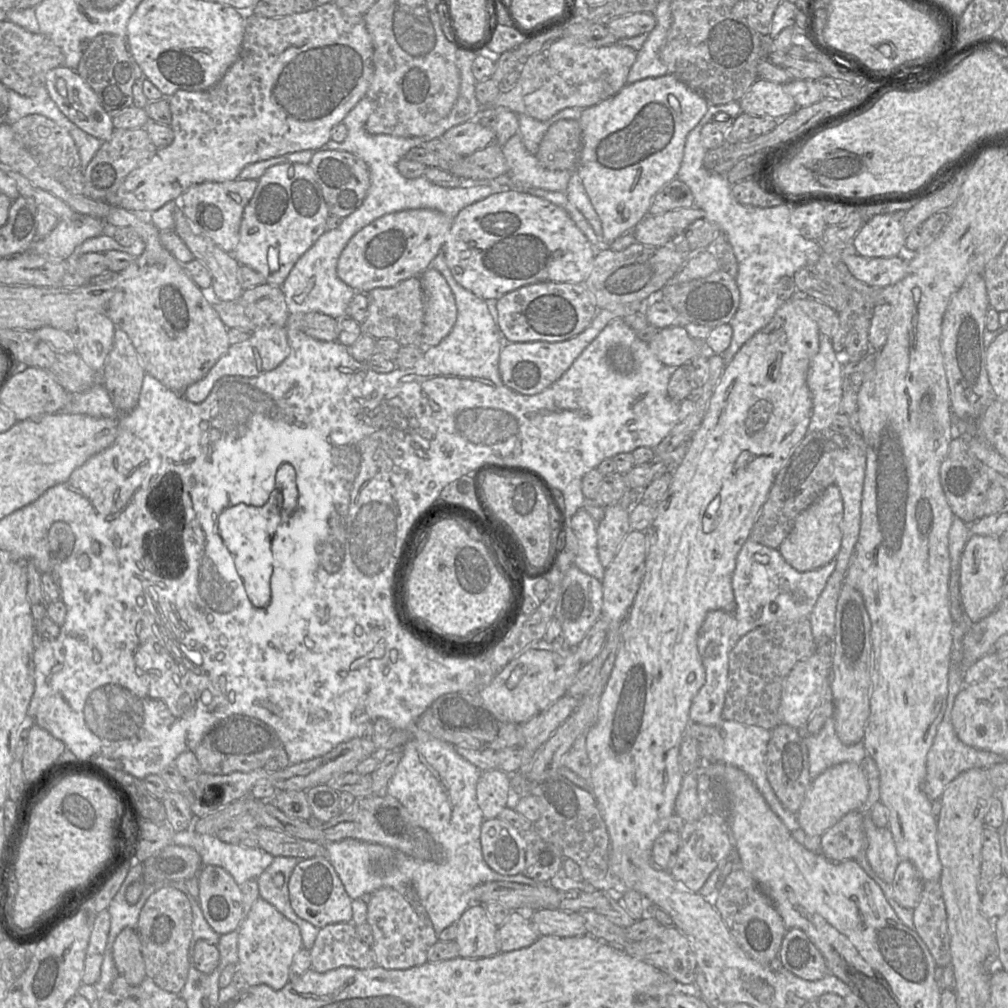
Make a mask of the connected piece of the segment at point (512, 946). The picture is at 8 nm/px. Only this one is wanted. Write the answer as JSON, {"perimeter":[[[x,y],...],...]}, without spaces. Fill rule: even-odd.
{"perimeter":[[[511,911],[507,920],[498,927],[498,940],[500,952],[510,952],[532,945],[541,935],[534,929],[529,913]]]}

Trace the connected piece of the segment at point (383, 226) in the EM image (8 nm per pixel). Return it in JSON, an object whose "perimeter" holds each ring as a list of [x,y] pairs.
{"perimeter":[[[410,209],[384,215],[357,232],[343,249],[337,275],[357,292],[392,287],[413,276],[420,276],[443,250],[452,221],[433,209]]]}

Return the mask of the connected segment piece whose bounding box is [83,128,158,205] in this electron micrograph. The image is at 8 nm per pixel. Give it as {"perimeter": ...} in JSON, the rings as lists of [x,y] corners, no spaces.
{"perimeter":[[[146,128],[114,129],[112,137],[102,143],[84,170],[83,195],[115,205],[115,194],[128,174],[150,159],[157,150]]]}

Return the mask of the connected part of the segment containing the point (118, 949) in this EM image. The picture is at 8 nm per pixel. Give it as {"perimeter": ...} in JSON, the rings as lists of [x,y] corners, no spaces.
{"perimeter":[[[126,927],[118,934],[112,954],[119,975],[132,986],[140,985],[146,972],[140,939],[135,929]]]}

